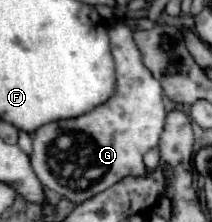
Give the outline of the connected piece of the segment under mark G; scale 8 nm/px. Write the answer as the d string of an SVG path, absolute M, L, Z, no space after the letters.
M114 24L108 28L110 34L110 44L112 44L112 56L116 56L116 94L104 102L102 106L94 108L92 112L78 116L74 120L62 120L62 122L52 122L34 132L34 150L30 154L30 164L42 182L44 188L50 188L64 198L68 198L74 204L80 204L106 188L114 186L120 182L124 176L142 176L148 170L142 164L142 156L158 146L162 128L164 128L164 118L166 118L166 108L162 100L162 86L160 82L146 70L142 64L142 56L132 40L132 30L126 24Z

